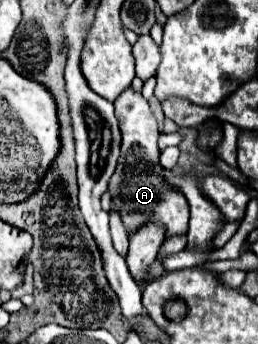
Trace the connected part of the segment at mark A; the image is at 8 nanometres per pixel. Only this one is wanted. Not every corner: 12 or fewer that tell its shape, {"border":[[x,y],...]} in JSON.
{"border":[[127,87],[115,101],[123,133],[111,207],[129,235],[161,221],[187,233],[189,203],[161,177],[159,129]]}

